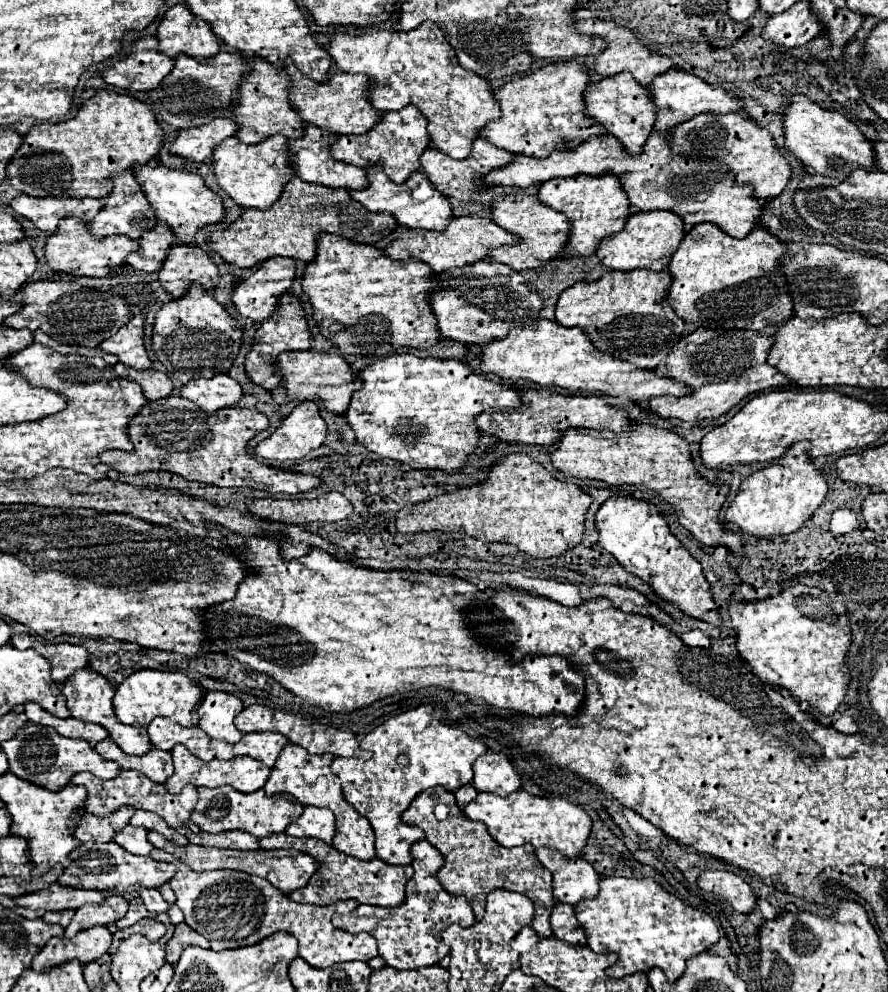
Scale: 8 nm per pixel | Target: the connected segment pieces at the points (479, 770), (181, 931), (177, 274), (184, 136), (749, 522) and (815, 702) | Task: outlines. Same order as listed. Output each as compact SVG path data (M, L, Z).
M486 753L472 765L472 769L472 785L478 791L504 797L520 787L520 777L504 753Z
M178 923L172 939L166 943L166 961L174 965L180 959L180 953L190 945L198 945L204 949L210 947L208 939L202 939L202 935L198 935L194 929L186 927L186 923Z
M172 245L158 271L158 281L174 297L184 295L190 283L214 289L220 281L220 271L210 261L212 257L196 245Z
M214 119L206 125L178 131L178 137L170 147L170 153L198 163L210 161L214 147L232 135L234 135L232 119Z
M796 443L776 463L752 473L740 483L740 491L726 509L726 523L736 525L742 533L756 539L770 539L776 535L790 535L798 531L804 521L820 507L828 493L824 477L812 467L808 445Z
M794 585L780 595L758 601L730 601L728 613L736 631L736 649L742 663L766 685L786 689L796 701L808 701L822 715L834 715L848 687L842 667L850 645L846 607L832 601L822 589Z

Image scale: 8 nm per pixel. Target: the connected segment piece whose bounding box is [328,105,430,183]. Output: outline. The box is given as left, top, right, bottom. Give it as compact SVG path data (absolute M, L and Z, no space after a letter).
M406 105L400 111L384 113L380 121L364 135L338 135L334 143L330 143L328 151L334 159L352 163L358 167L368 167L370 163L382 163L386 169L386 175L394 183L404 183L410 173L420 169L420 155L430 145L428 133L426 133L426 117L418 111L414 105Z

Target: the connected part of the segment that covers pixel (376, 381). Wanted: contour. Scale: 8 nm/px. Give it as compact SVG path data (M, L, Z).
M390 355L376 361L356 373L362 379L362 389L352 395L350 407L344 413L346 421L356 433L356 443L368 451L406 463L414 469L442 469L456 471L466 461L466 455L474 451L480 435L474 425L474 417L488 409L518 409L520 395L516 389L492 383L482 375L476 375L458 359L420 359L414 355Z

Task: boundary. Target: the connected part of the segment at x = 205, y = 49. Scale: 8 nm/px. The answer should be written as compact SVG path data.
M174 5L166 11L158 25L158 51L168 57L180 53L208 59L218 53L218 37L212 35L210 23L198 21L184 5Z

